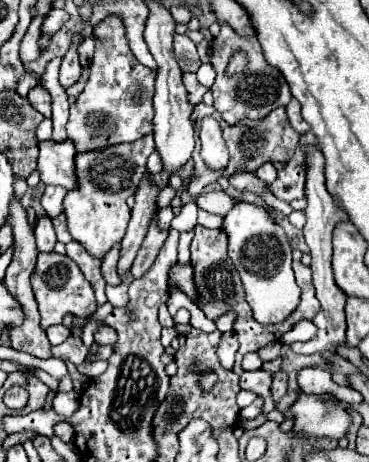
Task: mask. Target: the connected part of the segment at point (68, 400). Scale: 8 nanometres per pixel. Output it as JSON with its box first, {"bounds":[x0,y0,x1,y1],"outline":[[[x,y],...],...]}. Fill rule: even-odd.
{"bounds":[52,390,80,416],"outline":[[[70,390],[70,392],[58,392],[56,398],[54,398],[54,402],[52,402],[54,410],[60,416],[70,416],[76,410],[78,404],[80,404],[80,394],[76,394],[74,390]]]}

